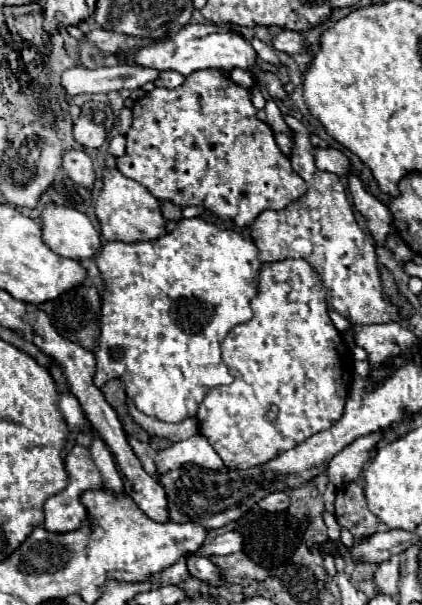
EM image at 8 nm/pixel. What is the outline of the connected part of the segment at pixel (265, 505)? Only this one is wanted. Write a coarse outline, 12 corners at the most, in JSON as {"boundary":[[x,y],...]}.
{"boundary":[[271,492],[259,506],[267,512],[289,508],[289,494]]}

